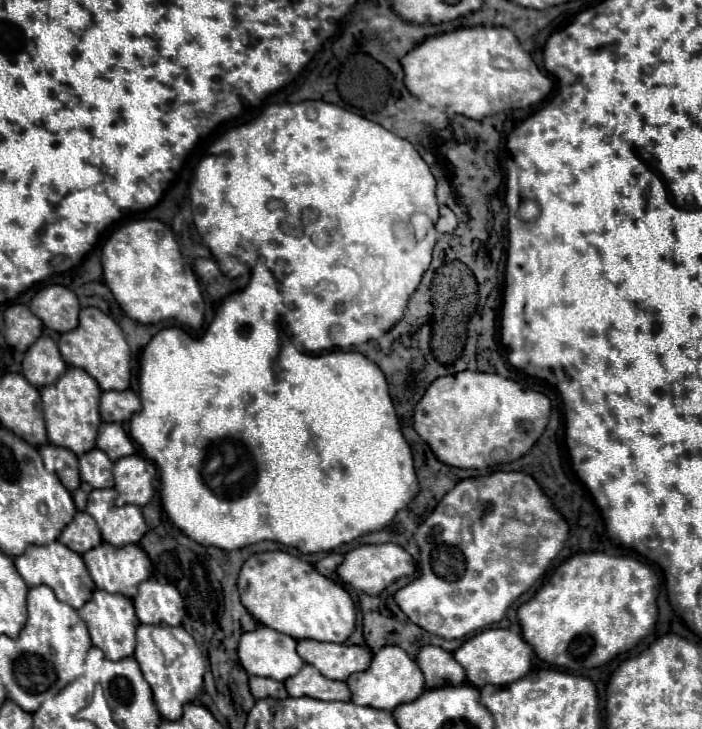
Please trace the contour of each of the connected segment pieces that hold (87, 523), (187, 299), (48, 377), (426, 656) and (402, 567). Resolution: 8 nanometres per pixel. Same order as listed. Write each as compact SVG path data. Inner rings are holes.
M77 512L71 524L59 536L59 540L77 554L83 554L85 550L91 550L93 546L99 546L103 542L97 524L87 512Z
M133 220L117 228L103 246L103 282L123 312L141 324L175 318L199 328L203 324L203 296L191 266L181 258L173 230L161 220Z
M41 336L33 346L29 346L23 358L23 376L37 388L57 382L65 368L67 364L49 336Z
M423 646L417 654L417 664L425 676L427 688L457 686L461 682L467 682L461 664L453 658L451 652L439 646Z
M387 542L387 544L361 544L361 546L353 548L351 552L347 552L343 564L337 568L337 574L343 582L347 582L355 590L371 594L371 596L377 596L389 584L393 584L397 578L409 576L413 572L415 572L413 558L401 546L397 546L393 542Z

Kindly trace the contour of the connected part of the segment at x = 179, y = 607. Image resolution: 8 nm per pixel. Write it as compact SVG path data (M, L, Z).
M145 580L137 598L133 598L135 612L141 624L179 626L183 620L183 598L173 584Z

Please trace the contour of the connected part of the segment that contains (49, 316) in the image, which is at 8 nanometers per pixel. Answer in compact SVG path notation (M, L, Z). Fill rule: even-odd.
M51 284L39 290L31 298L29 308L33 310L33 314L37 314L43 320L47 328L57 330L61 334L77 326L79 310L81 310L77 296L59 284Z

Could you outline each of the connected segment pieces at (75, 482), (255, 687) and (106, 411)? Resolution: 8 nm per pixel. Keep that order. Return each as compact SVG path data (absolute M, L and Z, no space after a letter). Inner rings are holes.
M45 444L39 448L39 454L43 458L45 468L53 470L69 492L79 488L79 482L81 482L79 480L79 460L71 450L55 446L55 444Z
M249 676L249 688L251 694L259 700L259 698L285 698L287 690L283 686L283 682L277 682L273 678L261 678L261 676Z
M109 390L101 394L99 410L103 422L125 422L141 410L141 400L133 390Z

